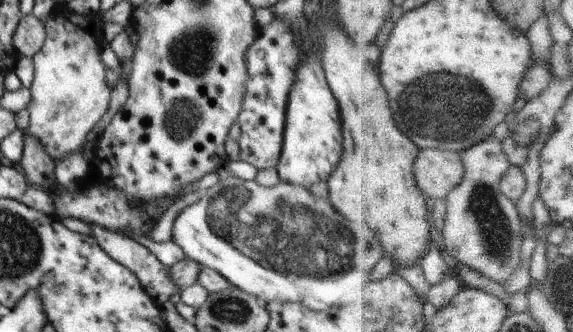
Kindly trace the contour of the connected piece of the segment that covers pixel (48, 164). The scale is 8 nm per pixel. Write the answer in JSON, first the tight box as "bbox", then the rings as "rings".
{"bbox":[18,135,57,192],"rings":[[[24,135],[24,154],[18,167],[23,171],[29,184],[37,184],[42,188],[50,189],[51,192],[57,186],[54,178],[55,161],[44,150],[34,136]]]}

